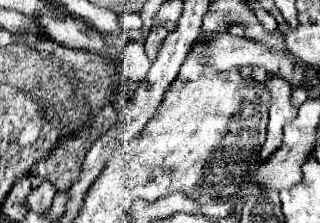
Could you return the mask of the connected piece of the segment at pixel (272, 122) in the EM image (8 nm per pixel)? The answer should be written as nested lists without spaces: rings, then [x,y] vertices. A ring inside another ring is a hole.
[[[277,76],[265,80],[265,86],[271,92],[269,104],[269,124],[267,124],[267,140],[259,152],[259,158],[267,160],[273,150],[281,146],[283,140],[283,124],[297,116],[297,108],[291,106],[291,84]]]

